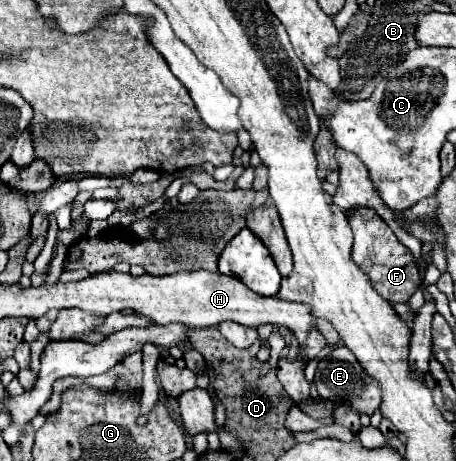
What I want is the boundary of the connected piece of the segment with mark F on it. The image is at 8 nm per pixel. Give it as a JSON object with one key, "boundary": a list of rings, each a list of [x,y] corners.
{"boundary":[[[353,206],[345,214],[347,214],[347,222],[353,230],[353,238],[355,238],[353,250],[351,250],[353,262],[357,262],[357,266],[369,276],[377,294],[381,294],[385,300],[407,302],[413,296],[413,292],[421,286],[417,264],[415,264],[415,258],[409,252],[409,248],[397,240],[393,230],[385,224],[385,220],[373,208]]]}

